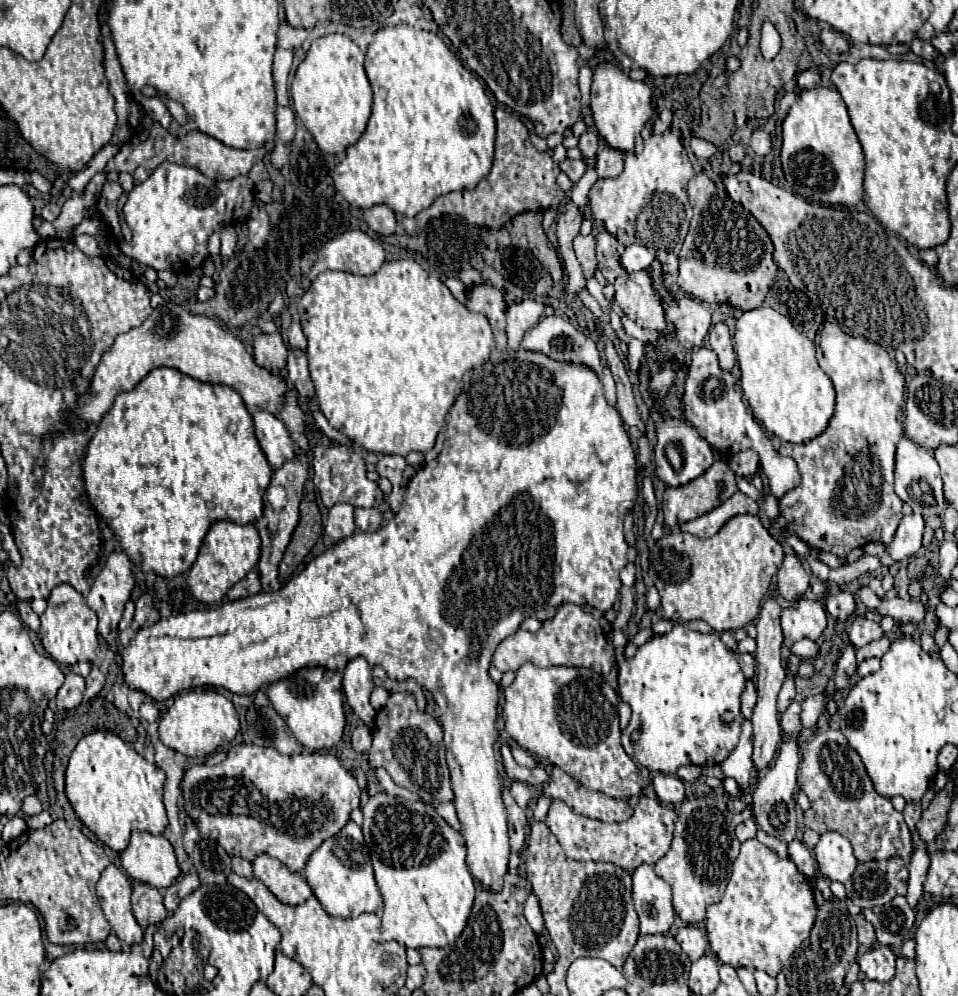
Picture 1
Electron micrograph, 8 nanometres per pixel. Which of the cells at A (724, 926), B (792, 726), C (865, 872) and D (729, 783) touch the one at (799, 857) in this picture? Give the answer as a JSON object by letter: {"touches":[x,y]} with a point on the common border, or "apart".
{"A":{"touches":[797,868]},"B":"apart","C":"apart","D":"apart"}

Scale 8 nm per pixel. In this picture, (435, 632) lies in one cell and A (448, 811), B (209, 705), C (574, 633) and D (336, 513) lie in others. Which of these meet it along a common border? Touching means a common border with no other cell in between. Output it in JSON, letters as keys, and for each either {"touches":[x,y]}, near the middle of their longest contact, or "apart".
{"A":{"touches":[457,816]},"B":{"touches":[193,688]},"C":{"touches":[558,607]},"D":{"touches":[341,540]}}

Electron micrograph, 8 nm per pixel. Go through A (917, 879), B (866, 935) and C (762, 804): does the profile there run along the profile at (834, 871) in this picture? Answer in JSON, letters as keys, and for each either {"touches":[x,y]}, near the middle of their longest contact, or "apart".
{"A":"apart","B":"apart","C":"apart"}

